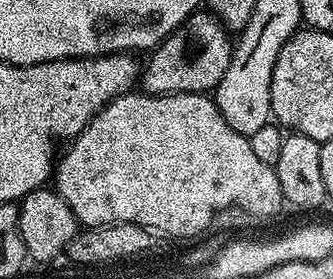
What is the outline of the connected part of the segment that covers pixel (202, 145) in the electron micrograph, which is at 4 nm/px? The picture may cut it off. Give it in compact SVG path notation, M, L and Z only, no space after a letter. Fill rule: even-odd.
M131 91L120 95L116 100L110 101L102 108L96 116L65 146L66 154L59 156L56 161L56 172L52 181L56 186L56 192L62 196L64 203L74 212L74 218L78 220L79 226L97 227L100 225L111 225L115 221L142 221L146 224L156 225L158 228L169 229L168 237L194 237L205 234L211 228L218 209L226 209L229 205L235 205L254 217L270 217L278 208L283 208L282 188L280 179L276 175L274 166L264 163L255 156L250 146L250 139L232 131L228 123L220 115L220 107L216 107L213 96L204 93L173 93L172 95L152 95L141 91Z

